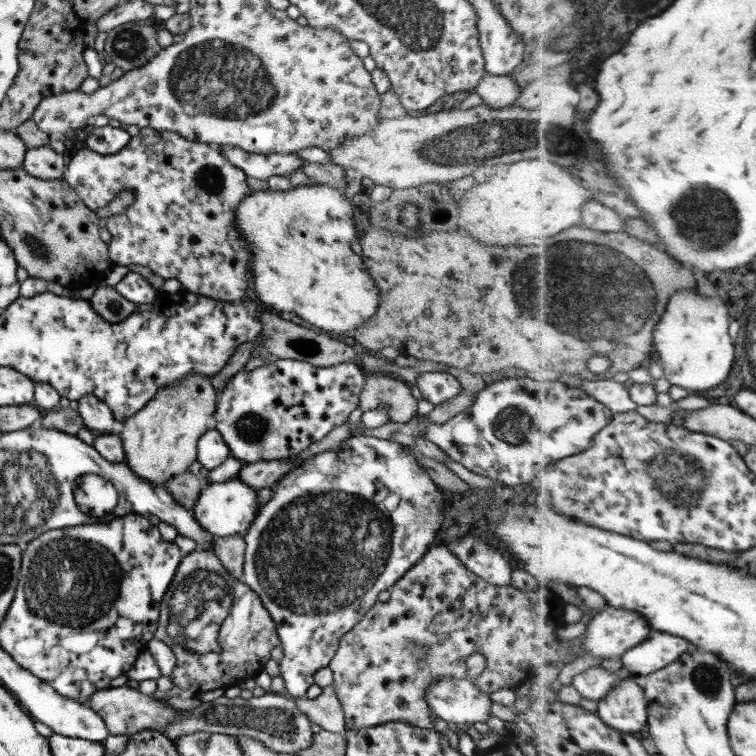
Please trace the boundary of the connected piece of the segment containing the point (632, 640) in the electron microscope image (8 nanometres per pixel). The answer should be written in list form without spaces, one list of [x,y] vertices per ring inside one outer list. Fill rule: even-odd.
[[[610,606],[596,614],[592,622],[582,629],[583,647],[589,654],[598,656],[598,658],[622,658],[631,648],[648,640],[653,634],[652,628],[653,625],[640,612]]]

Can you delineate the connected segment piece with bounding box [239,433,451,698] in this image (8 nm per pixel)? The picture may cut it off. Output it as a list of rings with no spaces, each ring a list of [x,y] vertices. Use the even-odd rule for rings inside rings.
[[[366,433],[358,436],[351,436],[346,440],[340,449],[319,453],[303,461],[298,468],[283,476],[273,486],[274,496],[262,506],[257,512],[256,519],[247,529],[243,539],[245,542],[245,559],[243,564],[243,573],[239,580],[247,584],[258,594],[264,608],[270,613],[284,650],[284,658],[279,661],[279,674],[285,682],[286,694],[294,697],[304,697],[306,690],[314,684],[314,674],[320,668],[326,668],[334,658],[338,650],[340,639],[346,634],[361,618],[366,611],[378,601],[378,594],[382,590],[390,590],[424,556],[429,550],[436,532],[440,530],[441,523],[446,522],[446,514],[451,514],[446,506],[444,492],[430,477],[426,474],[425,468],[418,464],[412,457],[408,448],[392,442],[390,439],[383,440],[374,436],[368,436]]]

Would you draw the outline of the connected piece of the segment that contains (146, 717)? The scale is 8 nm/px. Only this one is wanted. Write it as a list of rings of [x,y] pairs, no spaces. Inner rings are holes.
[[[128,685],[97,690],[89,696],[86,704],[104,719],[108,732],[112,736],[122,736],[122,734],[130,736],[144,730],[167,728],[173,720],[181,718],[183,714],[183,711],[173,709],[165,700],[140,693],[139,689],[130,688]]]

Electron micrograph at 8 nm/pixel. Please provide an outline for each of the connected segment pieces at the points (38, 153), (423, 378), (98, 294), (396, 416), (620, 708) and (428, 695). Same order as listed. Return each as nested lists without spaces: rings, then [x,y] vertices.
[[[40,146],[27,149],[21,168],[36,178],[59,179],[63,177],[66,162],[65,157],[50,146]]]
[[[449,372],[421,373],[417,381],[422,399],[435,406],[456,398],[463,391],[461,384]]]
[[[98,285],[89,301],[95,311],[112,324],[127,319],[135,309],[135,303],[126,300],[114,287]]]
[[[365,373],[366,384],[360,394],[359,408],[367,412],[383,410],[394,423],[408,423],[417,414],[418,402],[411,394],[411,386],[384,373]]]
[[[633,676],[622,679],[599,701],[598,714],[612,728],[622,732],[640,732],[649,726],[650,701],[645,688]]]
[[[451,676],[437,678],[426,687],[424,696],[431,713],[446,722],[487,722],[490,714],[489,693],[482,692],[470,679]]]

